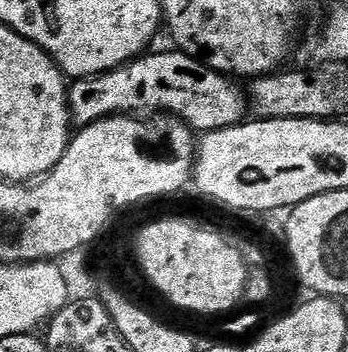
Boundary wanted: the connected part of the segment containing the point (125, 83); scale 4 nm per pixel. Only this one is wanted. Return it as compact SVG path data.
M150 51L138 56L136 60L130 60L121 68L98 76L74 79L67 88L72 123L84 126L108 116L148 112L177 116L197 134L218 132L246 123L245 111L248 113L251 105L246 89L240 88L236 79L207 67L197 57L189 56L186 52L172 51Z

